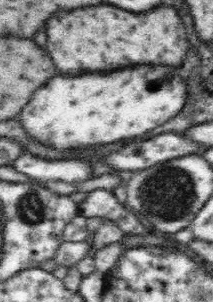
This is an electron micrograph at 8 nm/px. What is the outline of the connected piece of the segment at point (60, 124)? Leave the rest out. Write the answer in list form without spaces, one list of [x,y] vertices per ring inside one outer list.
[[[137,67],[107,77],[53,77],[35,91],[31,101],[17,115],[17,121],[25,135],[37,145],[57,153],[79,153],[141,137],[181,109],[185,101],[183,93],[185,87],[175,71],[169,73],[169,69],[161,67]]]

